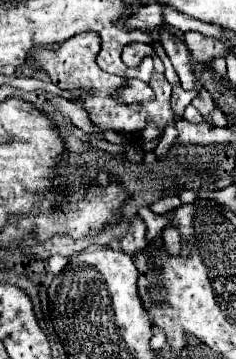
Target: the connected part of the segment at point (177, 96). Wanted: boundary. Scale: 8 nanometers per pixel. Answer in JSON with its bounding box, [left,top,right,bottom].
[171,82,199,120]

